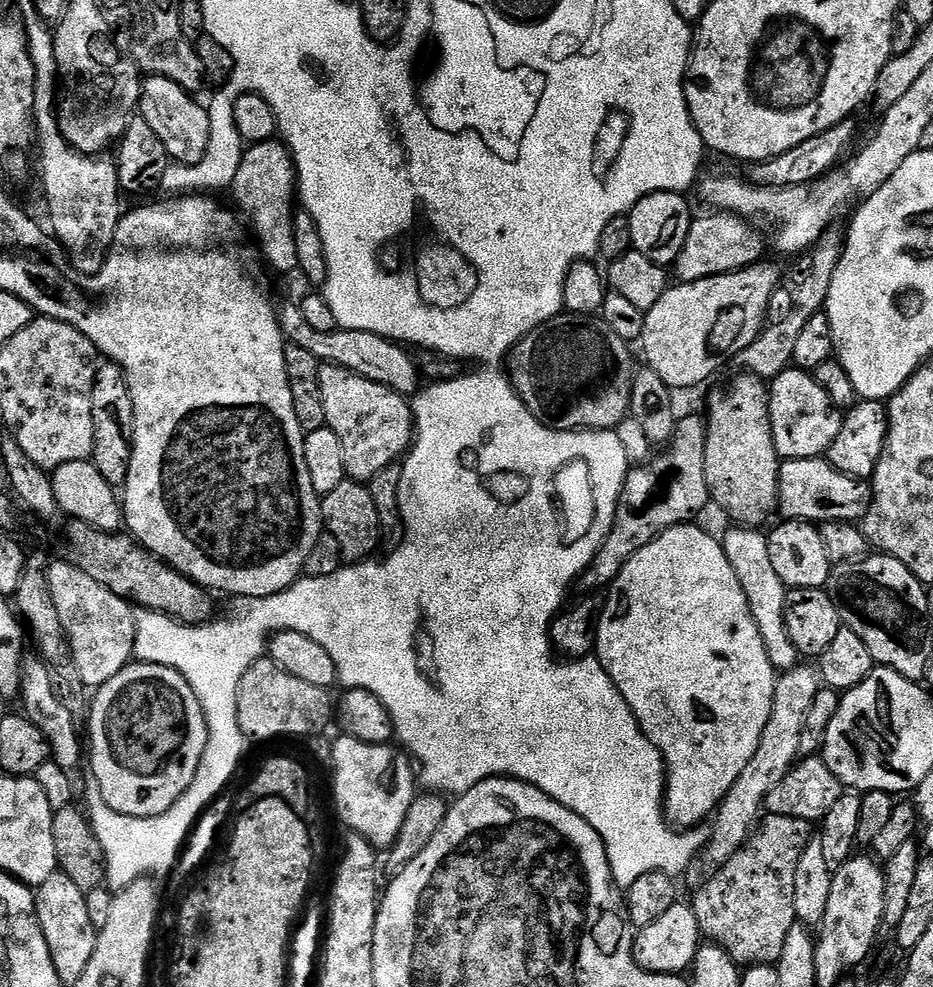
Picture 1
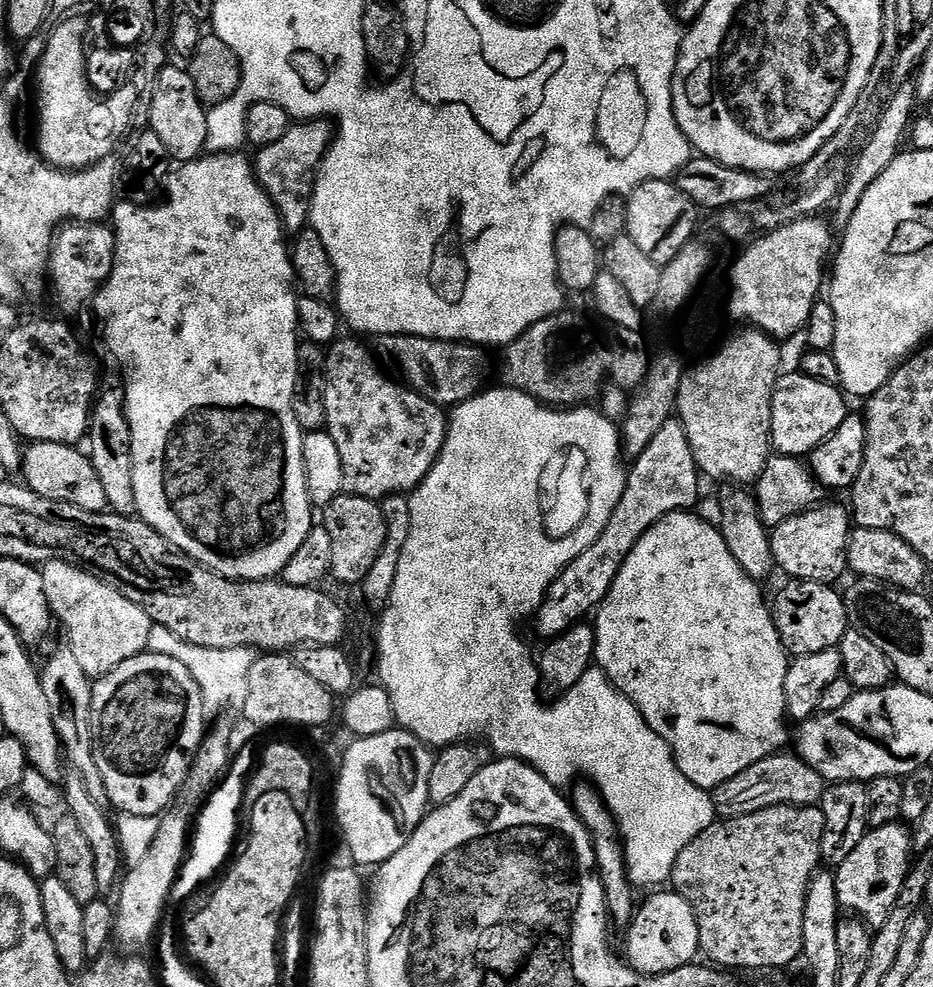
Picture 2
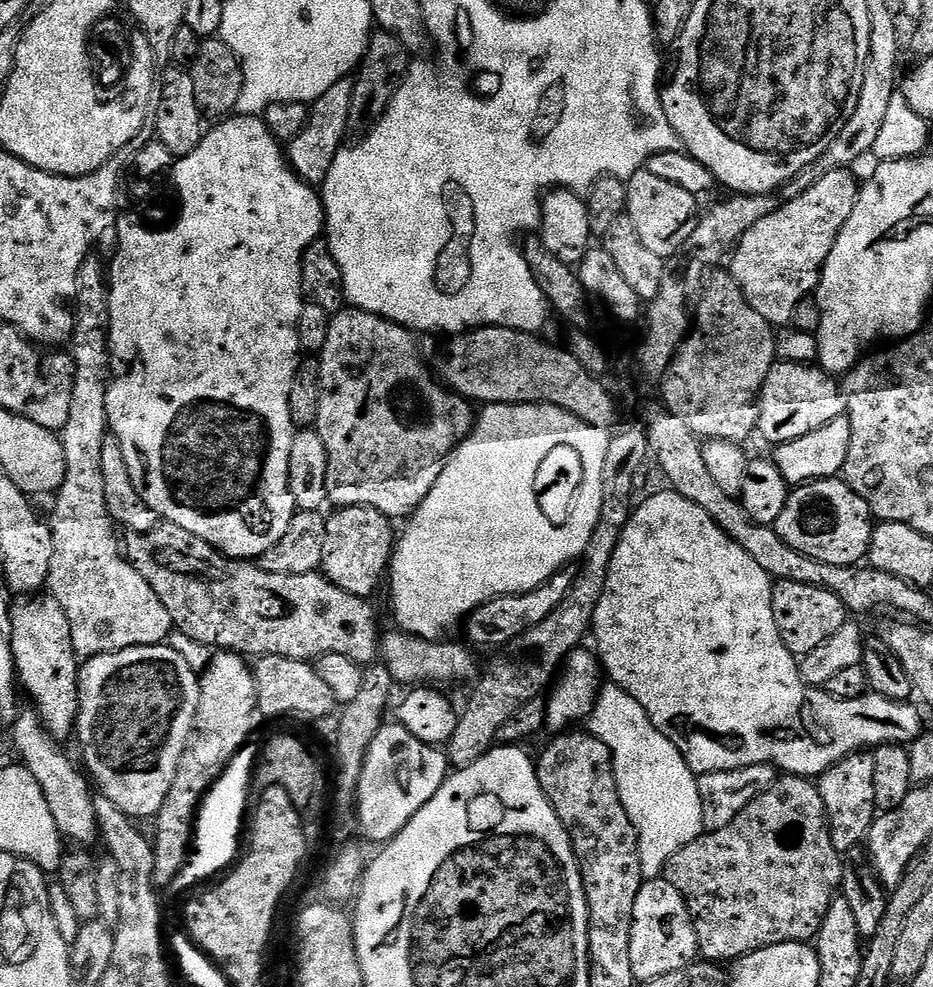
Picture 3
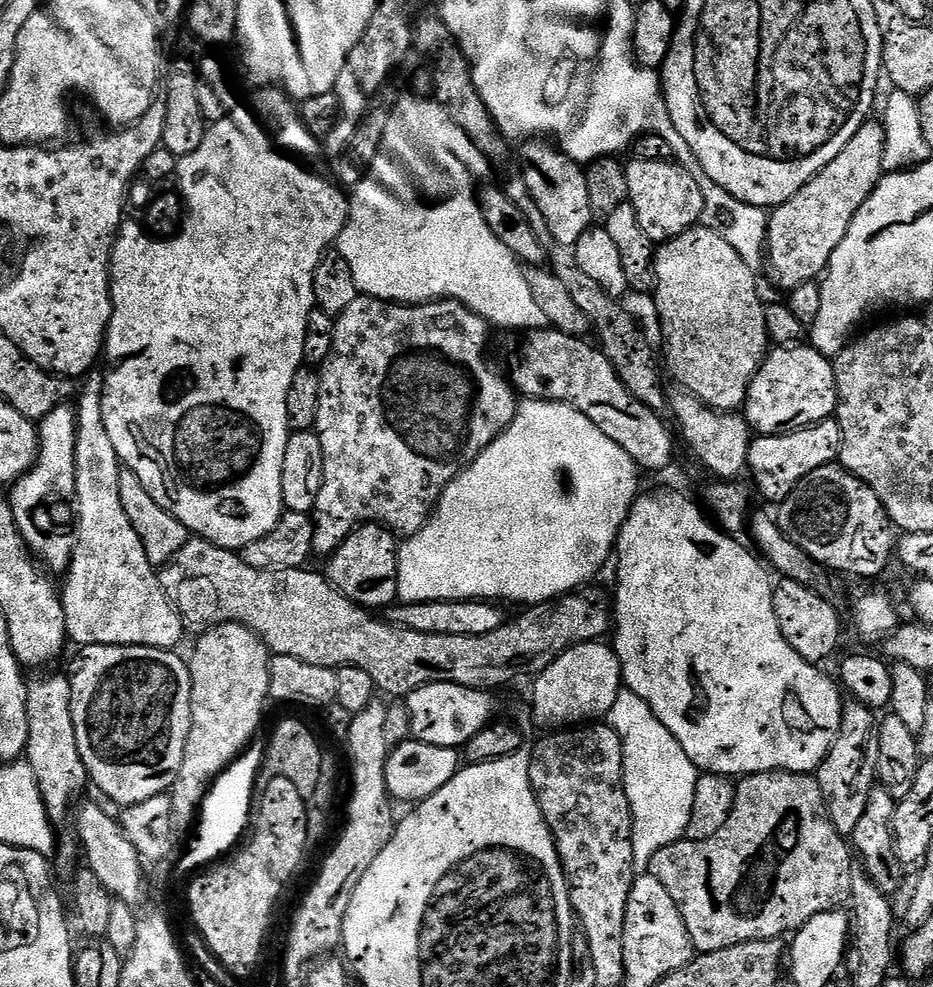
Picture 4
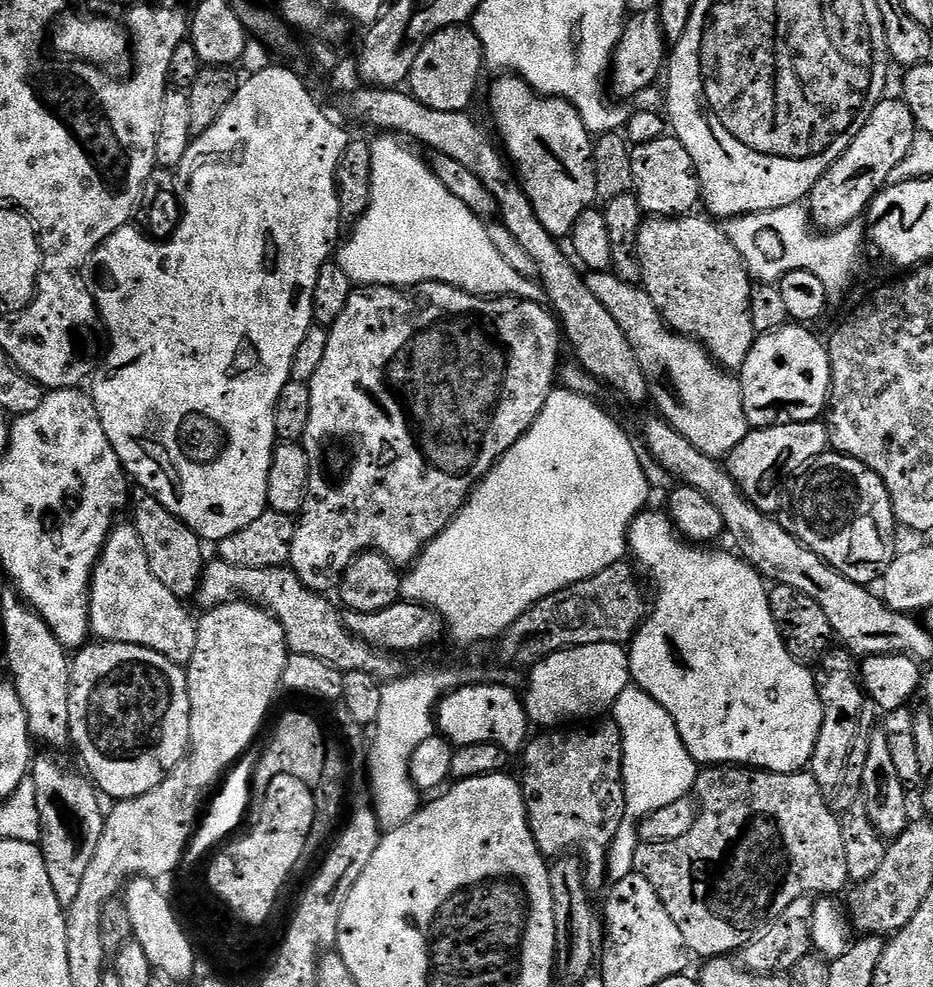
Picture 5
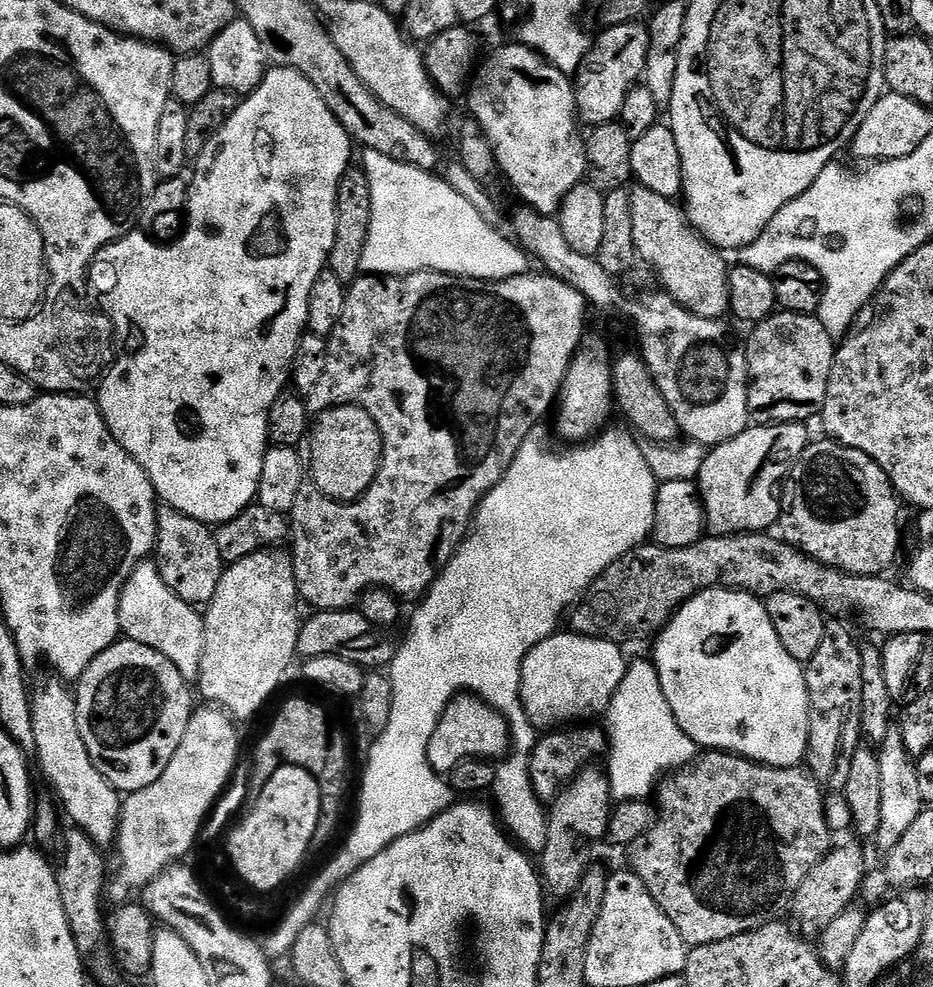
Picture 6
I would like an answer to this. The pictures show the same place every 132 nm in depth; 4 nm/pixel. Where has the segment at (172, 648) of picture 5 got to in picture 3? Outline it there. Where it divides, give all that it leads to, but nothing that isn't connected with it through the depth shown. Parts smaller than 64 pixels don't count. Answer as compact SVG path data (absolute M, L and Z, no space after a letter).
M90 258L80 269L80 291L76 293L76 328L72 332L70 341L70 355L76 363L74 372L74 395L70 398L70 418L67 419L66 426L62 430L62 439L64 442L64 453L66 454L66 478L59 492L55 493L54 501L56 505L52 508L52 520L50 519L50 527L52 530L52 557L50 558L50 568L48 570L47 587L50 589L50 594L62 606L62 610L66 610L66 618L70 624L70 638L74 638L74 650L77 657L87 658L89 656L101 656L107 652L121 652L127 648L137 648L138 646L150 646L151 644L163 644L167 641L170 633L173 631L174 625L170 614L166 610L166 606L162 606L162 602L158 598L158 594L154 594L154 590L149 586L144 578L128 563L125 555L122 553L122 544L116 541L116 532L118 533L117 525L112 523L112 516L106 508L106 489L102 482L102 444L104 439L110 435L108 426L108 415L106 414L106 394L108 393L108 381L112 371L112 350L110 347L110 337L112 335L112 305L110 303L110 288L106 283L106 276L100 273L100 264L96 258Z

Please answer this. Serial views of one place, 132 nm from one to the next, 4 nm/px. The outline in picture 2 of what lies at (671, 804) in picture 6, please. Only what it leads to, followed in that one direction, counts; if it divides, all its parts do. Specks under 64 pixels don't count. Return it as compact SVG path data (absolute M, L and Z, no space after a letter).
M779 804L758 810L754 814L746 814L742 818L726 820L717 819L682 854L678 854L678 862L674 862L674 870L670 881L671 887L694 910L694 918L698 922L698 938L700 939L700 952L708 955L713 960L713 965L724 968L788 968L795 960L799 961L804 954L804 939L802 938L802 922L806 922L806 894L808 883L816 875L822 864L820 851L822 850L822 834L824 833L824 815L819 806L799 808L793 804Z

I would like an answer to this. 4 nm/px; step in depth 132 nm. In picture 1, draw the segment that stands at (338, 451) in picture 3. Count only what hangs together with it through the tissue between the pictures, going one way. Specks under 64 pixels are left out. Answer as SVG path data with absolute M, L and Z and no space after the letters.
M340 364L320 366L320 385L322 386L322 402L326 406L324 423L342 442L342 454L346 457L345 477L349 480L367 482L378 474L378 470L386 470L386 466L397 463L412 446L414 439L414 421L412 406L405 397L392 392L378 382L370 382L370 378L362 378Z

